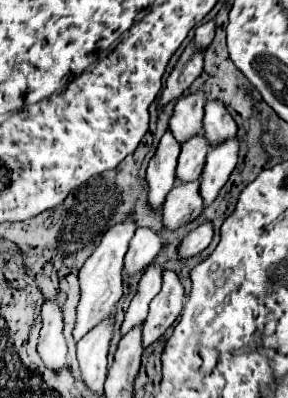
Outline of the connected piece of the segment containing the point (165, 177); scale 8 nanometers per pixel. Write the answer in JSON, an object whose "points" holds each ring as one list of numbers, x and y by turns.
{"points":[[167,131,149,161,147,167,147,205,153,213,157,213,159,205,165,203,167,193,175,187,175,159,179,157,179,143,171,131]]}

